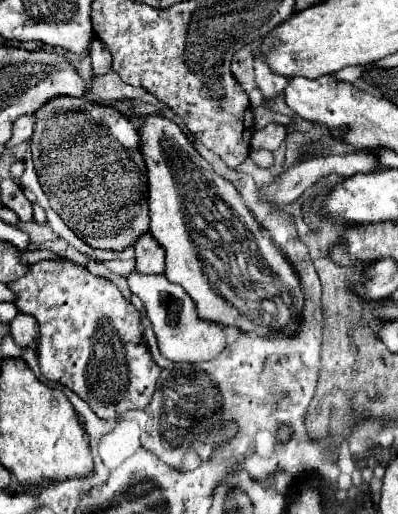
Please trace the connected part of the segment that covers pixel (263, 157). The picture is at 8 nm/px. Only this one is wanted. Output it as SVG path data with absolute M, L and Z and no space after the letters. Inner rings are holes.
M268 150L252 151L250 157L261 168L267 169L274 164L273 153Z

